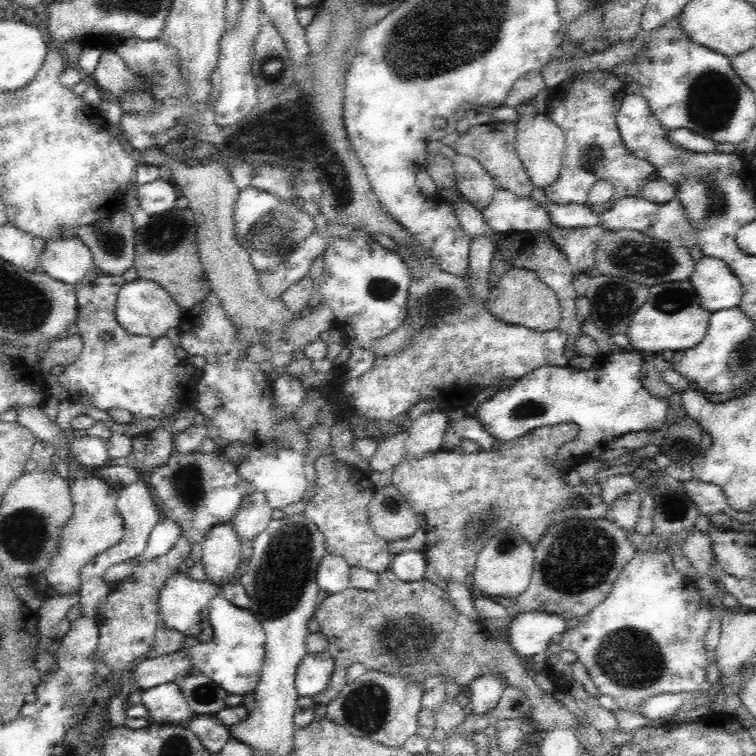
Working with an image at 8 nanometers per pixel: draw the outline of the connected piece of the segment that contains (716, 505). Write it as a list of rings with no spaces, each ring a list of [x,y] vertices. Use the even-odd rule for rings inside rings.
[[[691,479],[682,482],[680,487],[686,491],[688,498],[696,505],[699,514],[707,516],[720,513],[734,515],[719,486],[698,479]]]

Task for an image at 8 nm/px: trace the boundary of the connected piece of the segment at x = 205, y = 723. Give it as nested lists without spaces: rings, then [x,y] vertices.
[[[197,715],[185,725],[202,741],[204,748],[212,755],[218,755],[221,748],[231,739],[227,726],[213,715]]]

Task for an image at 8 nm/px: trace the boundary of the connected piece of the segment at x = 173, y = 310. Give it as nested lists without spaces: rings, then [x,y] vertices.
[[[137,277],[127,282],[120,288],[115,304],[115,315],[117,321],[133,335],[151,336],[155,339],[165,335],[170,328],[177,328],[183,310],[176,304],[172,295],[160,285],[151,280],[144,280]]]

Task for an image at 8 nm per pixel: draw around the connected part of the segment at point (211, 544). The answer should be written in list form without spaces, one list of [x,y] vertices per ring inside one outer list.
[[[229,522],[218,524],[206,534],[201,543],[200,562],[205,568],[207,579],[217,585],[235,580],[238,567],[242,564],[241,542],[235,528]]]

